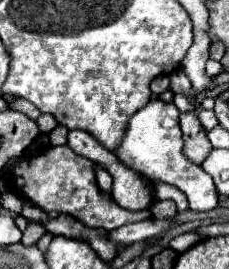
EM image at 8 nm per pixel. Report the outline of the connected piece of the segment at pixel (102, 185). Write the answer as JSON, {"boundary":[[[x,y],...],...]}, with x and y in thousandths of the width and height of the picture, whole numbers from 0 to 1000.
{"boundary":[[[424,625],[424,684],[432,684],[432,706],[450,721],[476,721],[485,714],[485,654],[459,625]]]}

